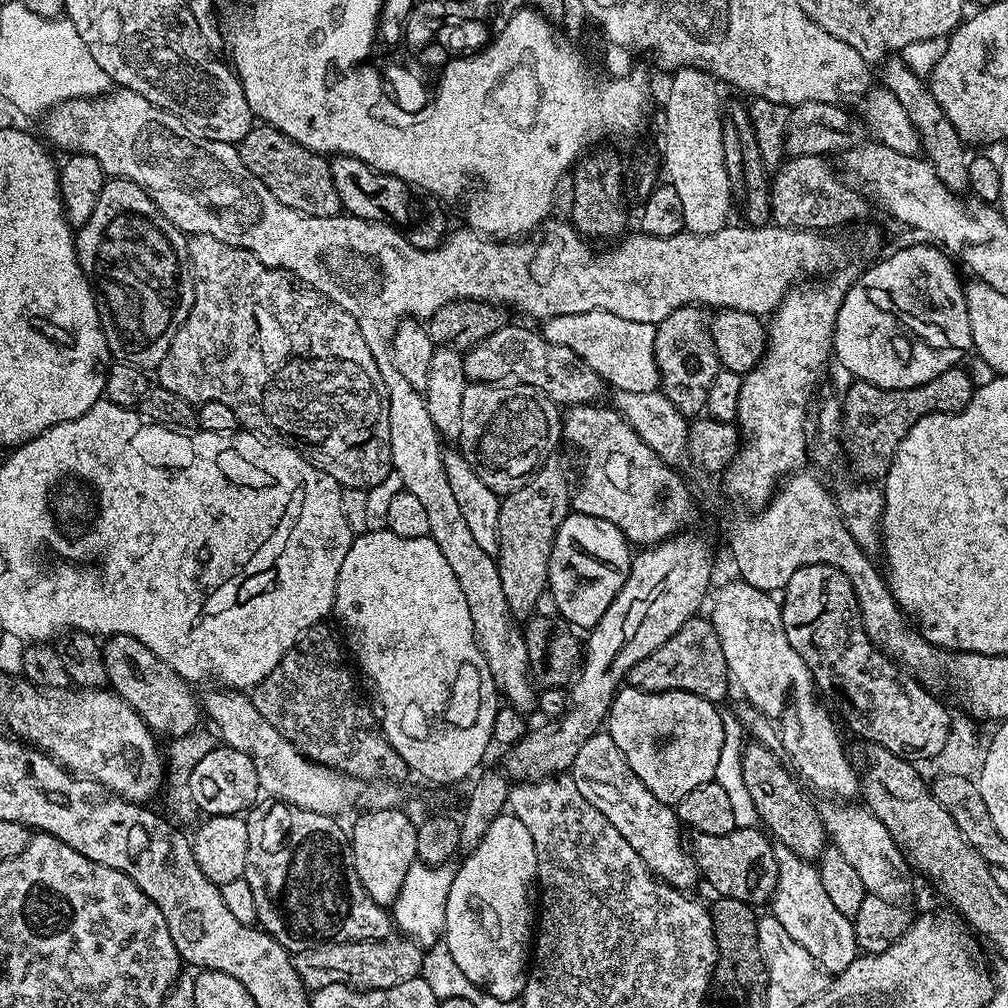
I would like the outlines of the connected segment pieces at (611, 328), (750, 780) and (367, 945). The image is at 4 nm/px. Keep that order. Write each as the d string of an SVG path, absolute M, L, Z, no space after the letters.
M609 312L586 314L562 314L543 321L542 335L554 346L566 346L574 350L590 370L594 370L617 392L654 392L660 387L660 375L654 358L656 325L646 322L630 322L630 318L618 318Z
M745 743L742 782L746 782L746 790L750 790L750 800L754 802L759 823L766 829L767 835L776 844L786 846L786 850L798 854L798 858L819 861L820 853L826 847L826 833L819 807L815 803L812 805L811 798L800 789L801 781L791 771L788 773L784 769L783 762L776 754L762 743Z
M407 938L387 940L351 940L345 944L324 944L309 952L297 952L294 963L304 987L315 990L331 984L347 984L350 988L386 990L421 975L425 949Z

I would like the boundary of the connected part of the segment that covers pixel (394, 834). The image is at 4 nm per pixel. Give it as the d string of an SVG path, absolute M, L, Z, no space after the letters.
M387 808L386 810L364 810L359 813L356 825L350 828L350 843L352 846L352 861L354 870L358 870L358 878L362 886L366 886L366 894L374 898L374 902L391 906L395 904L398 894L402 890L402 882L406 882L406 874L410 866L417 863L416 859L416 826L417 821L411 820L400 808Z

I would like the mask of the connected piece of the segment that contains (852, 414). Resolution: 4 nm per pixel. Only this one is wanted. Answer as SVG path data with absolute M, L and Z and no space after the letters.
M959 366L947 368L938 378L930 378L922 386L913 388L879 388L868 384L864 380L856 380L848 388L848 393L842 396L842 419L840 421L840 432L842 433L842 452L848 455L848 464L857 472L859 479L864 482L880 482L888 475L894 454L906 438L906 434L924 416L935 412L960 412L972 397L974 383L963 372Z

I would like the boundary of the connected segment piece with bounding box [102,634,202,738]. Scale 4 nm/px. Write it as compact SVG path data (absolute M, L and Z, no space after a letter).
M118 634L103 641L102 651L111 691L121 696L140 715L142 722L156 733L168 738L188 735L198 728L202 708L198 696L192 693L193 685L184 680L166 662L162 662L138 638Z

